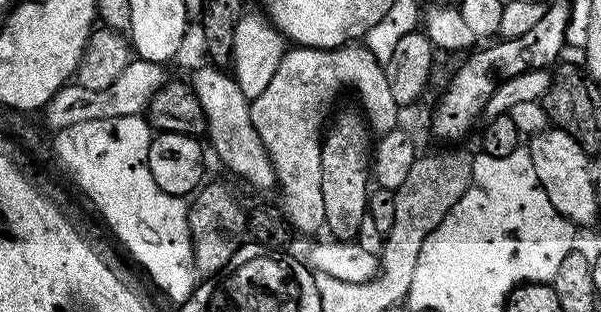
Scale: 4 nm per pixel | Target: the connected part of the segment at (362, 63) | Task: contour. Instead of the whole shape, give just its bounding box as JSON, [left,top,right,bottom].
[249,46,399,233]

